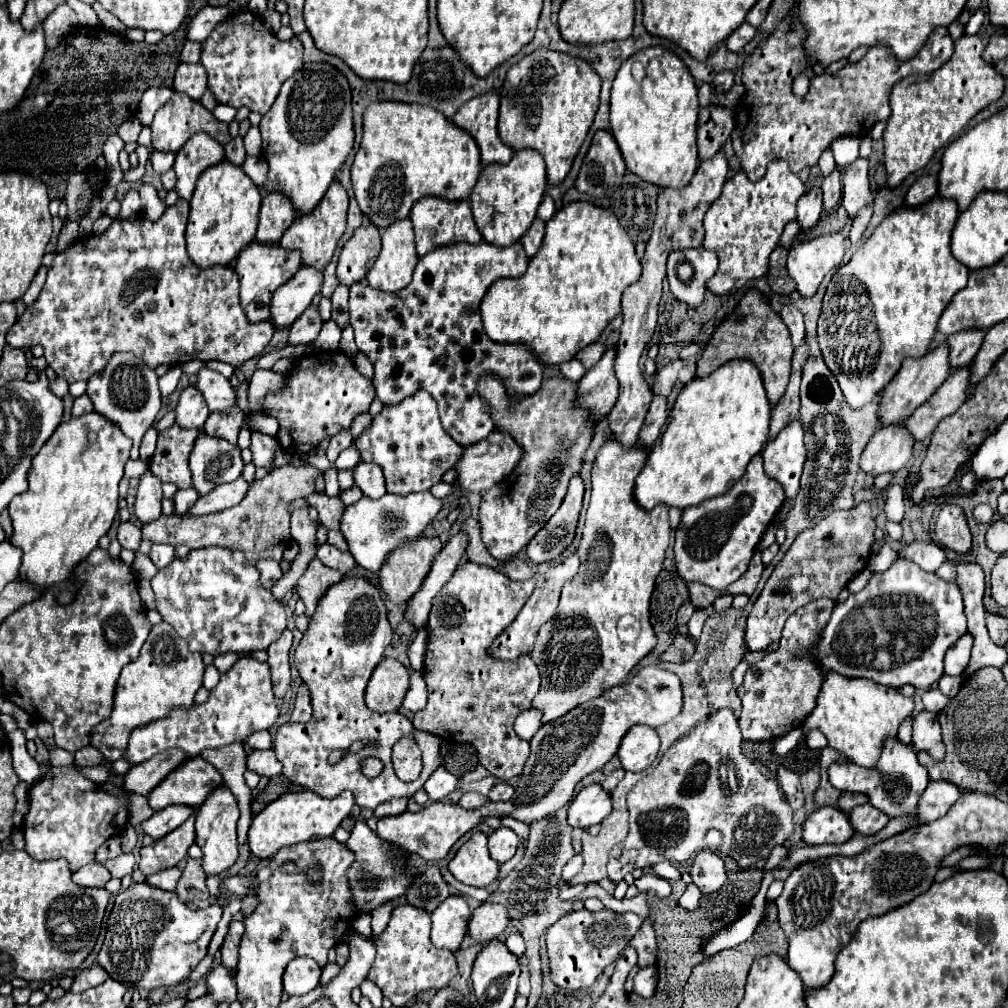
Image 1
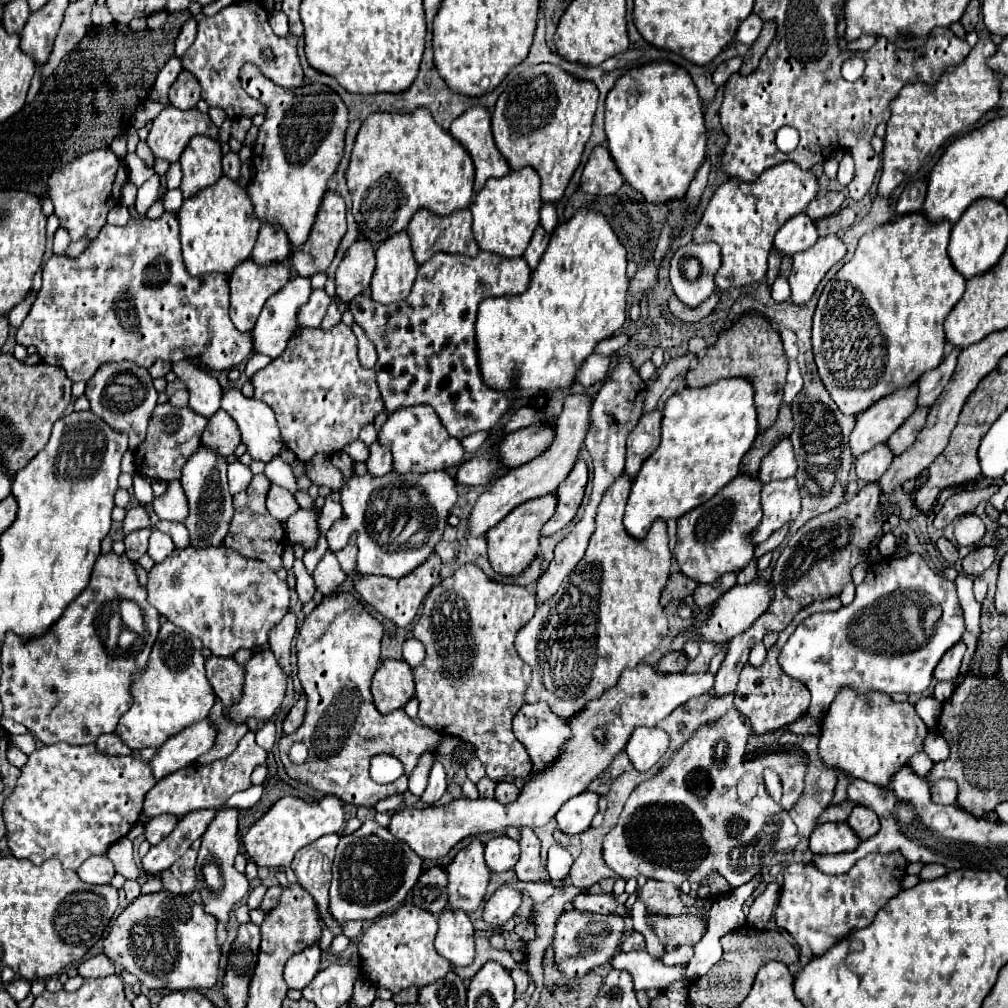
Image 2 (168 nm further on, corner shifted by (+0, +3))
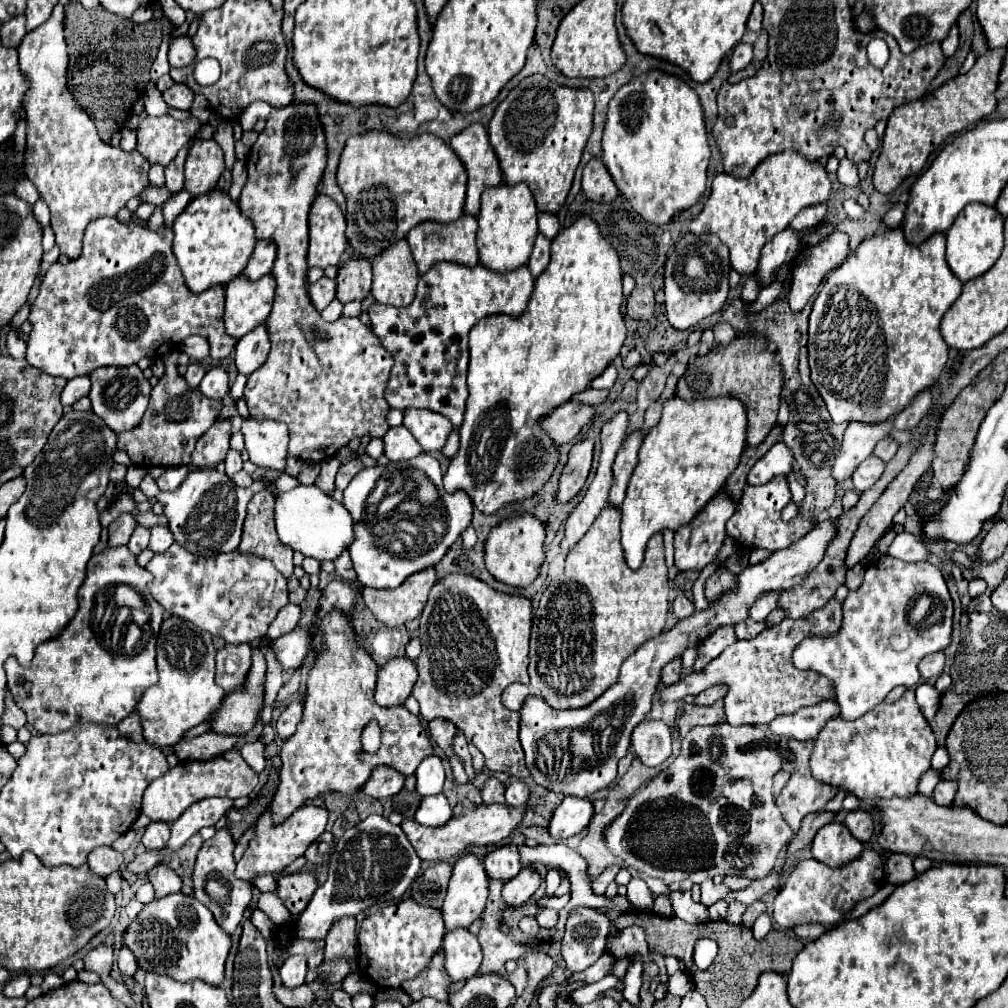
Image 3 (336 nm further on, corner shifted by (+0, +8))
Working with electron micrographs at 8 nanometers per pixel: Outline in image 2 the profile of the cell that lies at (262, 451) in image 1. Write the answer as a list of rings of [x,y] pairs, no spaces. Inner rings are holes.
[[[274,456],[270,462],[266,462],[264,474],[268,476],[268,480],[272,480],[272,484],[276,484],[276,486],[288,490],[290,494],[296,494],[296,492],[298,492],[296,476],[292,474],[290,466],[288,466],[280,456]]]

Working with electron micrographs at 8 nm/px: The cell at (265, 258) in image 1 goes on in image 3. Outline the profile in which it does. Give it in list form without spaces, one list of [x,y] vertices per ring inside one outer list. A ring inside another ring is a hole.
[[[244,275],[236,277],[226,285],[226,305],[224,305],[224,327],[234,339],[244,337],[258,325],[262,325],[274,301],[274,277],[266,275],[258,281],[250,281]]]

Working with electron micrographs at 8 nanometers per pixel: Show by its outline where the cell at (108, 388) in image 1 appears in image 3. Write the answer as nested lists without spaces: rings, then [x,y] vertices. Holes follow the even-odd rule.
[[[138,365],[132,367],[100,367],[100,371],[94,371],[90,375],[92,381],[92,389],[90,389],[90,399],[92,399],[92,411],[96,415],[100,415],[104,419],[104,423],[108,423],[108,427],[112,427],[112,431],[120,433],[120,431],[130,431],[134,429],[140,419],[144,417],[144,409],[148,407],[148,399],[150,399],[150,383],[148,379],[142,375]]]

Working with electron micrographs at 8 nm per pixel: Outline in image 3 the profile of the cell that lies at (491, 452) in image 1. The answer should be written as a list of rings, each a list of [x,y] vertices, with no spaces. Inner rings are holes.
[[[566,401],[558,409],[554,409],[548,417],[542,419],[542,427],[556,445],[564,445],[572,441],[582,431],[582,427],[586,427],[594,417],[596,417],[594,405]]]

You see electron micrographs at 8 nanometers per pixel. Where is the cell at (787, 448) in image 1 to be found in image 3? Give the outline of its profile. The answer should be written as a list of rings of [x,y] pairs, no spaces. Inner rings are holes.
[[[780,441],[780,443],[772,445],[772,449],[750,469],[750,473],[746,477],[746,483],[748,485],[768,483],[776,475],[790,473],[792,465],[794,465],[794,457],[788,451],[788,447]]]

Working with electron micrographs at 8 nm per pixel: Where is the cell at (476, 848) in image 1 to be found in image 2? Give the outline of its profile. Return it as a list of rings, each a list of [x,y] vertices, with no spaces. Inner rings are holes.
[[[472,840],[468,846],[460,848],[446,872],[448,906],[452,910],[474,912],[486,894],[492,874],[488,872],[488,864],[484,864],[484,844],[480,840]]]

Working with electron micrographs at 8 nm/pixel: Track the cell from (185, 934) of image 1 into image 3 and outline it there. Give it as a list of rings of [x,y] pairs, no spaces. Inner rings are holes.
[[[174,893],[144,905],[142,913],[124,931],[124,945],[136,955],[144,971],[156,971],[180,983],[200,979],[210,985],[220,985],[232,943],[230,935],[220,931],[208,907],[200,905],[192,895]]]

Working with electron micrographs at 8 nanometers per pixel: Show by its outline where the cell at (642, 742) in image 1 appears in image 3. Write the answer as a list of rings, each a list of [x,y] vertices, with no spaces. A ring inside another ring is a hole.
[[[646,719],[636,725],[632,733],[632,749],[636,757],[648,765],[656,767],[672,755],[672,735],[664,721]]]

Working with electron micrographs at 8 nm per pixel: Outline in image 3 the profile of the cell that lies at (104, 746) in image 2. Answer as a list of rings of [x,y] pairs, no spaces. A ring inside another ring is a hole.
[[[138,713],[128,715],[128,717],[118,725],[118,729],[120,729],[122,735],[126,735],[128,739],[132,739],[132,741],[136,741],[136,743],[144,741],[144,737],[142,737],[142,723],[140,723],[140,715],[138,715]]]

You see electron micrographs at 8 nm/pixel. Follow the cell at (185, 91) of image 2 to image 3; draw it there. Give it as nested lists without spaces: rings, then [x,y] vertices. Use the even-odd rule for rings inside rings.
[[[172,85],[168,91],[162,93],[162,97],[168,107],[182,109],[182,111],[188,111],[194,101],[194,93],[186,85]]]

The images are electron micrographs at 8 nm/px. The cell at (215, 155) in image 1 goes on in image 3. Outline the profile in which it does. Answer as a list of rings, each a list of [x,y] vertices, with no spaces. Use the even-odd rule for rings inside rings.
[[[198,139],[186,157],[186,191],[194,197],[212,191],[224,173],[224,153],[214,139]]]

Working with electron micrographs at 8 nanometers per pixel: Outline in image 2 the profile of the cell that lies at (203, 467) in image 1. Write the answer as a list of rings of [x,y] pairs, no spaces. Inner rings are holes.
[[[200,446],[184,466],[180,482],[190,506],[190,514],[184,524],[190,532],[190,544],[194,548],[220,546],[222,538],[228,534],[228,524],[232,520],[234,510],[232,510],[232,496],[228,492],[228,482],[226,482],[226,468],[228,468],[226,456],[220,456],[216,448],[204,448],[204,446]]]

